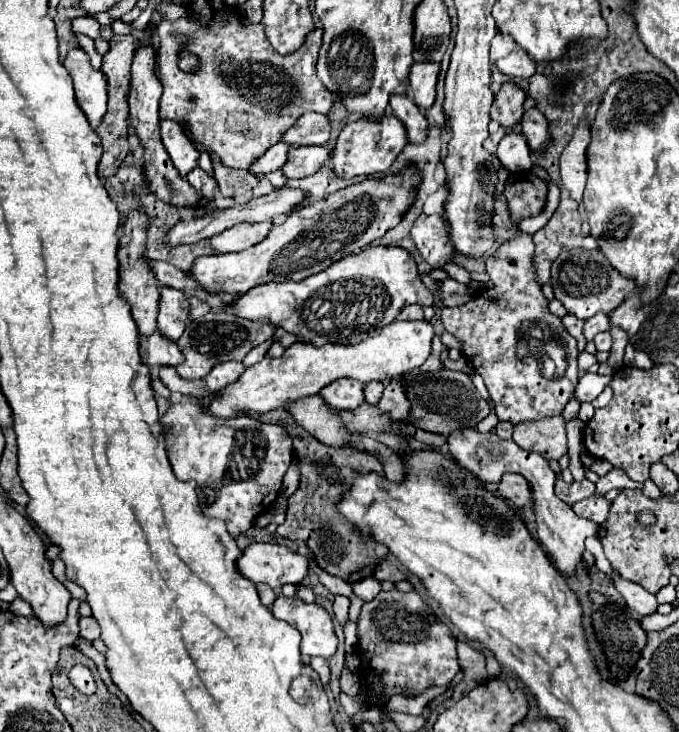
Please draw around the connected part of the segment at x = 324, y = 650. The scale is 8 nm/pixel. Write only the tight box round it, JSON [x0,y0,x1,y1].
[271,594,339,660]

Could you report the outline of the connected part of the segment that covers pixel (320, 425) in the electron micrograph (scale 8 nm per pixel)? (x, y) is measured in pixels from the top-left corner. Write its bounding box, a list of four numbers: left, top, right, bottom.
[285,396,349,446]

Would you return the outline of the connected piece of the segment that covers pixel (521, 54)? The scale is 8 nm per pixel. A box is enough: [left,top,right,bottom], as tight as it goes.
[495,46,535,78]

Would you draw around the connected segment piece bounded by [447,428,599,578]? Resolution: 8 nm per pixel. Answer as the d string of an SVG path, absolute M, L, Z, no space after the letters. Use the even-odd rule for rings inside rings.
M461 428L461 430L453 430L447 436L447 444L449 444L449 454L467 470L471 470L473 474L479 476L479 480L483 484L491 484L491 482L499 482L503 474L507 472L519 472L527 478L527 482L531 482L531 490L535 490L535 516L537 516L537 538L539 542L545 546L545 550L551 554L555 566L567 576L573 578L575 576L575 566L581 562L581 554L585 550L583 540L587 536L597 536L599 526L591 520L579 518L569 504L565 504L561 498L557 498L555 494L555 478L557 474L549 468L547 462L543 462L543 456L537 452L527 452L521 446L515 444L513 438L503 440L499 438L495 432L479 432L477 428Z

